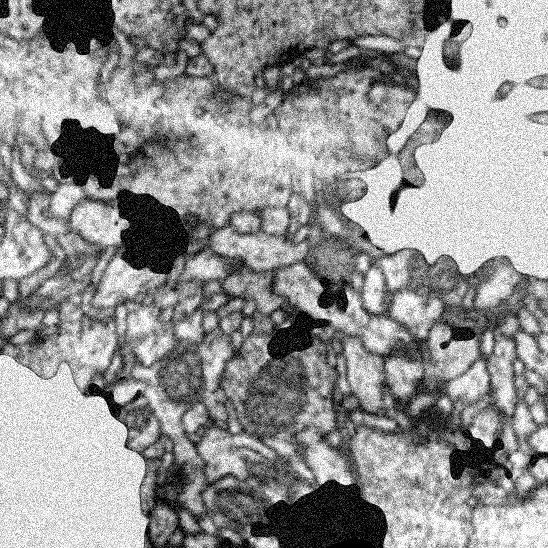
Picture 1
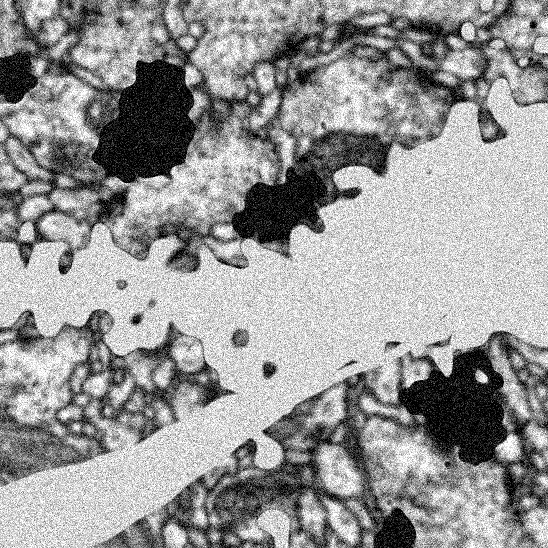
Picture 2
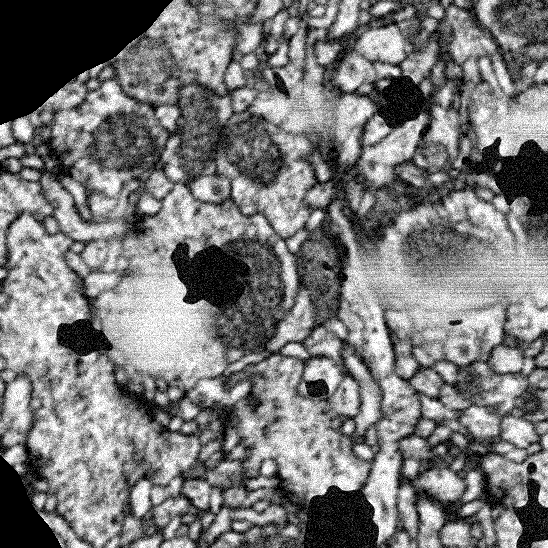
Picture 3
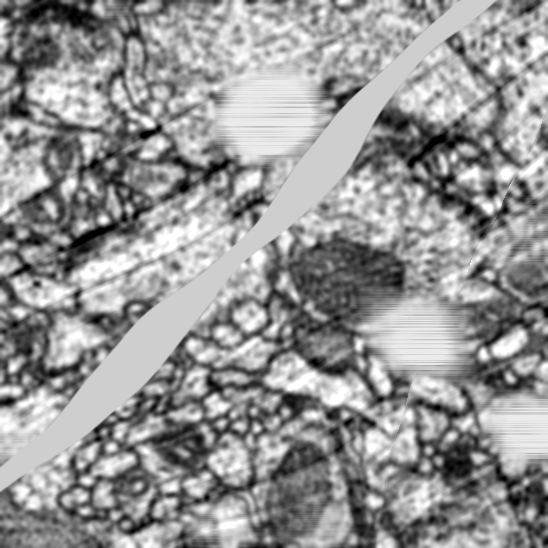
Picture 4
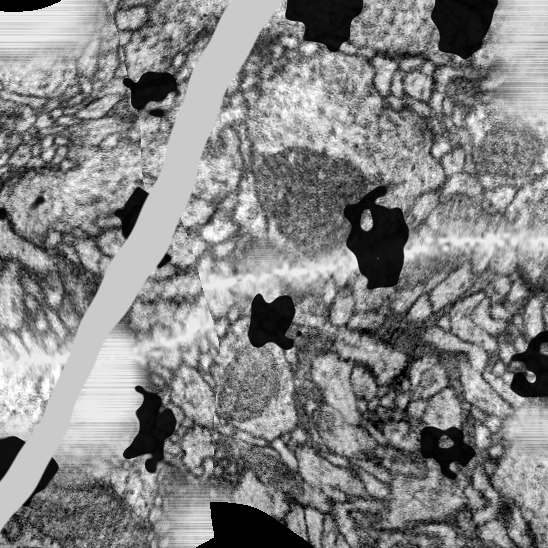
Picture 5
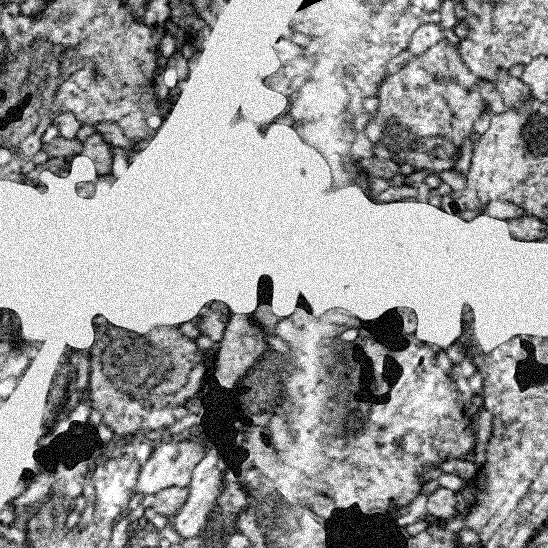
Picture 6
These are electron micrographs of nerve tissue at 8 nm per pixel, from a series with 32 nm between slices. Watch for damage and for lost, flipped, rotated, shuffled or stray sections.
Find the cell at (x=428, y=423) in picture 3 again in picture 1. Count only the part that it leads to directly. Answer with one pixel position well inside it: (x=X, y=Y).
(x=164, y=298)

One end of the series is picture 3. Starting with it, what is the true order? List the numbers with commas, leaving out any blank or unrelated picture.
3, 5, 6, 4, 2, 1

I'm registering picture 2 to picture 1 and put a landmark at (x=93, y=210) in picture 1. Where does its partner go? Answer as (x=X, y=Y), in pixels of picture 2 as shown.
(x=56, y=218)

